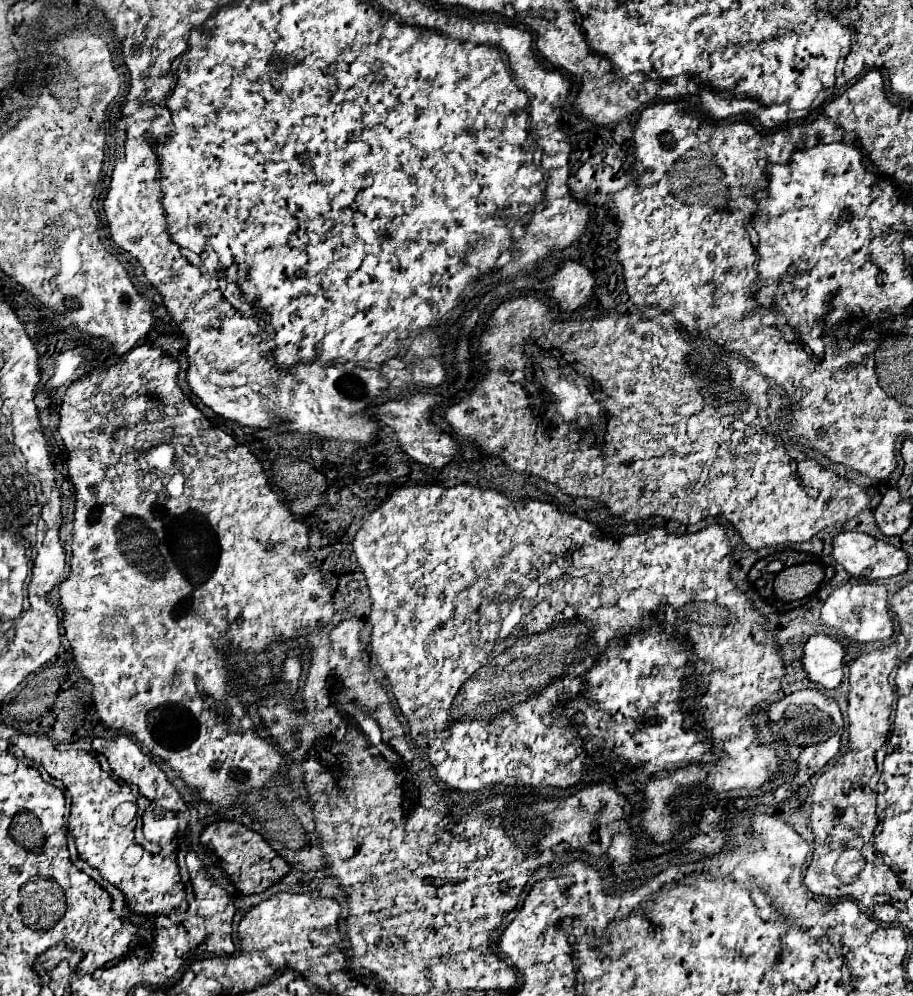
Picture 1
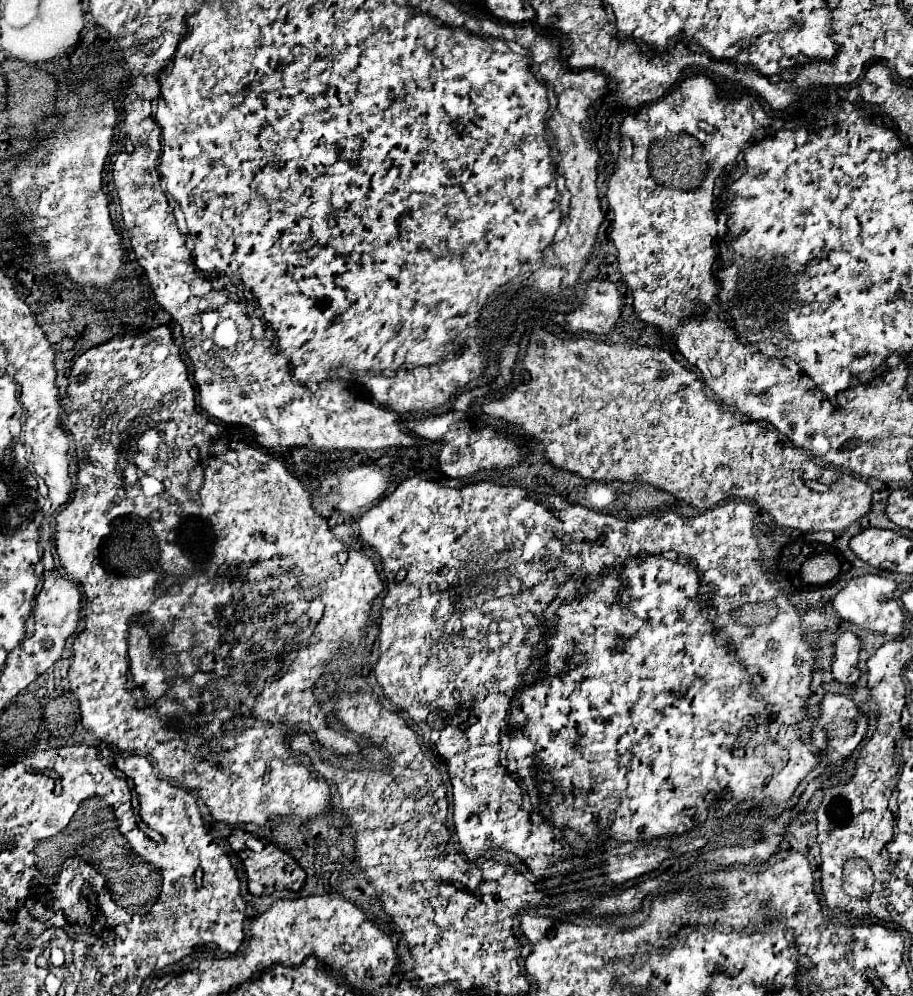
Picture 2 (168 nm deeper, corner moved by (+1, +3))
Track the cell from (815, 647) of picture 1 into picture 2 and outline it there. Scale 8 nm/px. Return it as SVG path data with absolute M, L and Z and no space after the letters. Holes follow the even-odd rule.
M846 631L838 637L836 641L836 655L834 655L834 663L832 663L832 675L836 681L846 683L846 685L854 685L860 677L858 671L858 655L860 655L860 639L852 633Z

